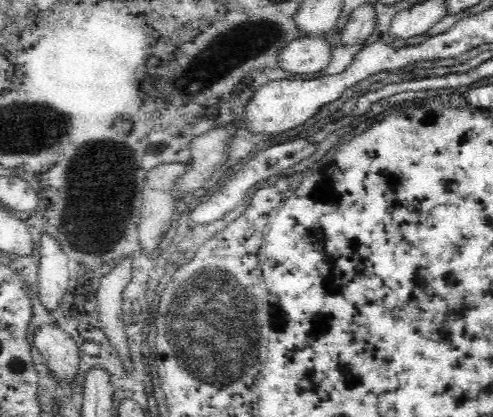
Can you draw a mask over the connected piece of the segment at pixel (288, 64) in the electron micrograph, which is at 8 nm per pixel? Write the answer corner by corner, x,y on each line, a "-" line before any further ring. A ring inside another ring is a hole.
304,36
287,44
279,56
279,64
288,72
315,73
330,64
331,49
325,38

